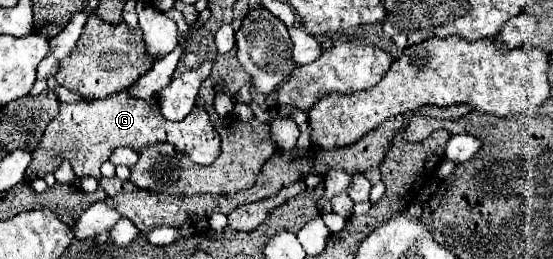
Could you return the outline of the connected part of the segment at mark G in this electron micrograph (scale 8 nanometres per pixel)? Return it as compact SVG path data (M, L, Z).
M122 90L110 98L96 102L80 100L74 104L62 104L58 116L52 118L52 122L44 130L38 148L32 152L28 170L42 178L48 172L56 172L56 166L60 166L60 162L70 162L76 176L94 176L96 180L100 180L100 166L110 158L110 152L114 148L126 146L140 152L142 148L158 142L170 142L178 146L178 150L188 154L196 164L212 164L220 156L220 136L212 128L208 112L204 108L194 106L188 118L170 122L162 116L158 98L142 100L130 96L128 90Z

